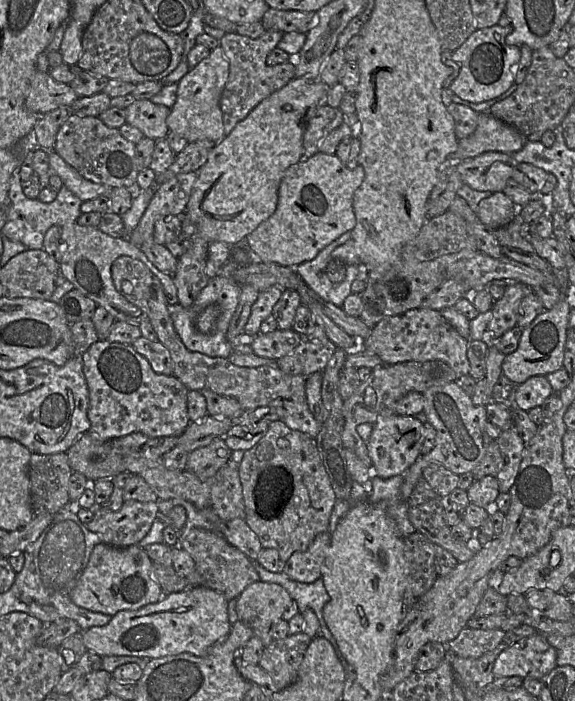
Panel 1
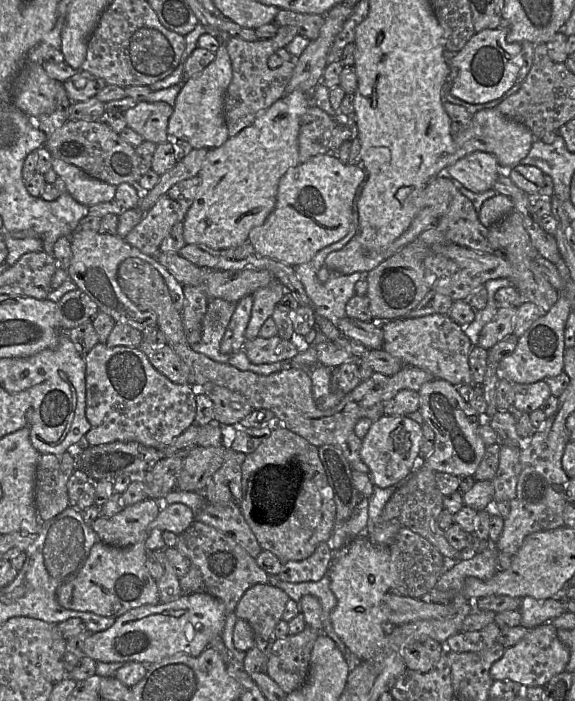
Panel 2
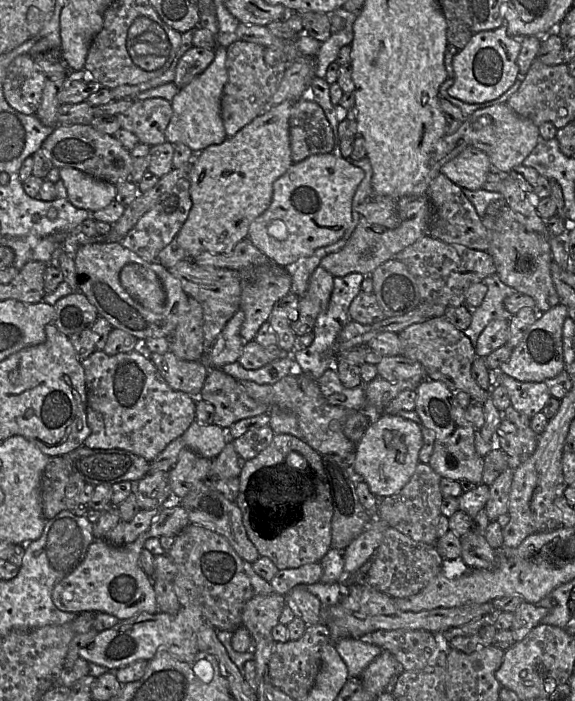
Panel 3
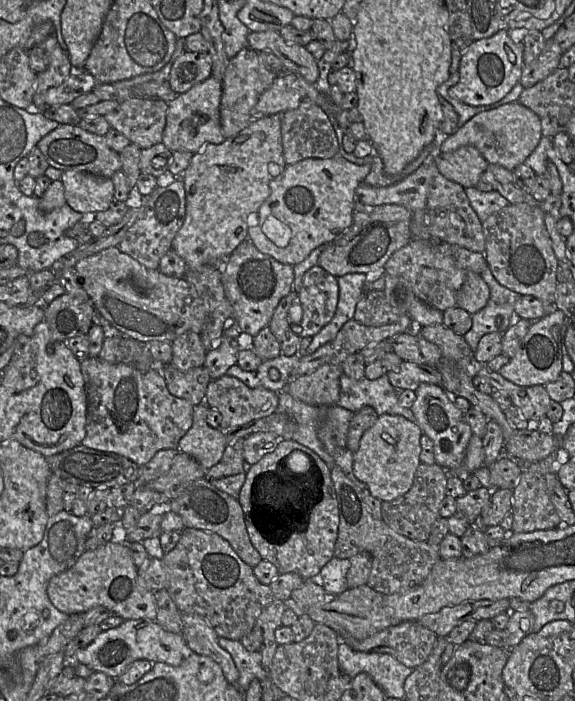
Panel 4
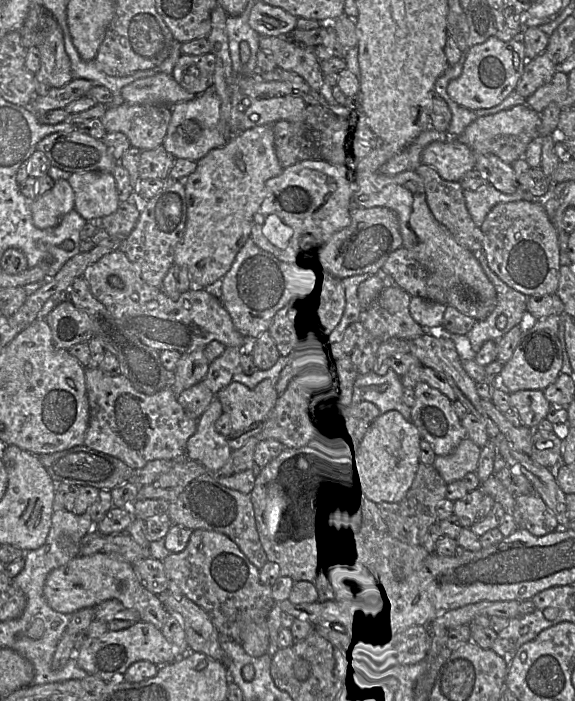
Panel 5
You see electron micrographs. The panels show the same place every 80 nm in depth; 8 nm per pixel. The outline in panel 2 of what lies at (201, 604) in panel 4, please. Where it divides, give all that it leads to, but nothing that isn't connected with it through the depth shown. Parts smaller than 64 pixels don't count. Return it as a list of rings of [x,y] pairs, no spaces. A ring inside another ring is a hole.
[[[194,521],[178,535],[176,549],[190,561],[189,571],[179,578],[182,594],[207,593],[222,601],[228,613],[250,587],[269,583],[269,575],[231,536],[202,522]]]

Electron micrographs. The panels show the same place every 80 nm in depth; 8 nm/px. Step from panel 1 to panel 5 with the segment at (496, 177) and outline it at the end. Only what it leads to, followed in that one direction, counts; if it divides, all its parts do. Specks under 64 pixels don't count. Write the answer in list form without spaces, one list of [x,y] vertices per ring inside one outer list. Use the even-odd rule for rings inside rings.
[[[458,139],[434,141],[422,151],[421,164],[434,168],[446,181],[459,182],[467,172],[475,169],[474,151]]]

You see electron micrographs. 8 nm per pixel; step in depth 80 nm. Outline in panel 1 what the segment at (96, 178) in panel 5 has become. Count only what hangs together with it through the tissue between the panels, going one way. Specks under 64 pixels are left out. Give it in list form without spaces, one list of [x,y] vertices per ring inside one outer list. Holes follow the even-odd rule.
[[[56,152],[49,153],[49,165],[49,170],[52,170],[53,174],[58,175],[63,184],[82,202],[95,199],[99,196],[110,198],[112,187],[96,184],[85,179]]]

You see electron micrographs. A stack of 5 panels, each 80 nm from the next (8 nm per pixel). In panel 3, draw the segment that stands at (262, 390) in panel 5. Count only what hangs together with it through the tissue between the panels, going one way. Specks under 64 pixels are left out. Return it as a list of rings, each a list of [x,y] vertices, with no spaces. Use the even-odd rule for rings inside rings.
[[[209,366],[209,372],[199,397],[214,406],[213,423],[229,429],[234,423],[267,413],[270,408],[256,402],[234,377],[222,369]]]

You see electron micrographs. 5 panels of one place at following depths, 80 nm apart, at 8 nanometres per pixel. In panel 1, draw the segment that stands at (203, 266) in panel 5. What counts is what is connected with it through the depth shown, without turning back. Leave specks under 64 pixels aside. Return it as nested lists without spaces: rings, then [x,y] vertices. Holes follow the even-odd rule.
[[[295,77],[283,88],[260,102],[245,119],[235,126],[229,135],[225,136],[224,139],[219,144],[216,144],[216,146],[209,152],[206,164],[197,171],[197,180],[192,188],[190,200],[185,211],[189,220],[201,233],[203,238],[210,243],[220,241],[225,242],[230,247],[239,246],[246,241],[246,237],[262,222],[274,214],[278,204],[278,191],[281,181],[286,176],[287,169],[301,161],[303,156],[303,137],[307,123],[309,119],[313,117],[317,108],[321,105],[325,105],[323,102],[327,98],[329,89],[330,88],[322,80],[306,80],[304,78]]]

